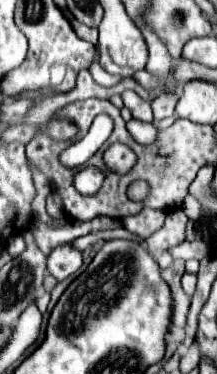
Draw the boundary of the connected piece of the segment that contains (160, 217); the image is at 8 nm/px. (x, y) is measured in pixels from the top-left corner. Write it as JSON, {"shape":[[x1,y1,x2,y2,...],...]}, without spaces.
{"shape":[[143,208,139,214,123,218,123,228,127,228,131,234,137,234,139,238,145,240,163,226,163,220,165,220,165,212]]}

